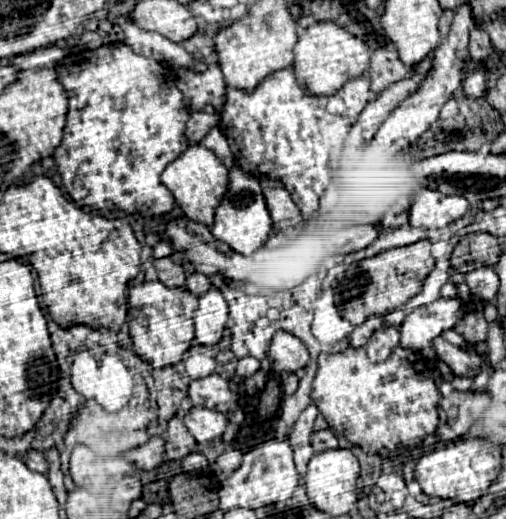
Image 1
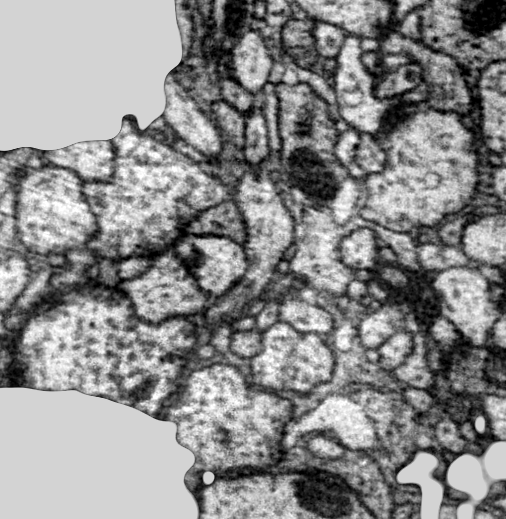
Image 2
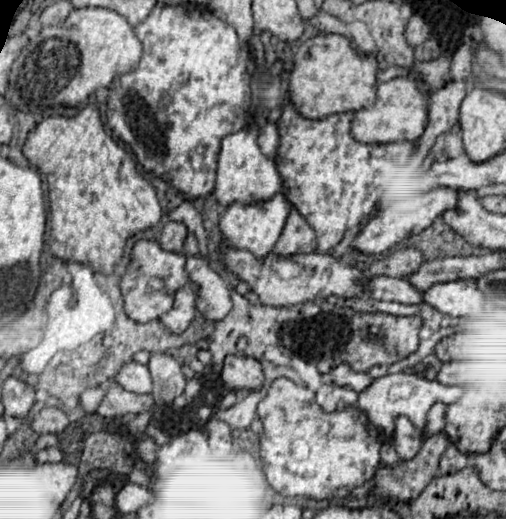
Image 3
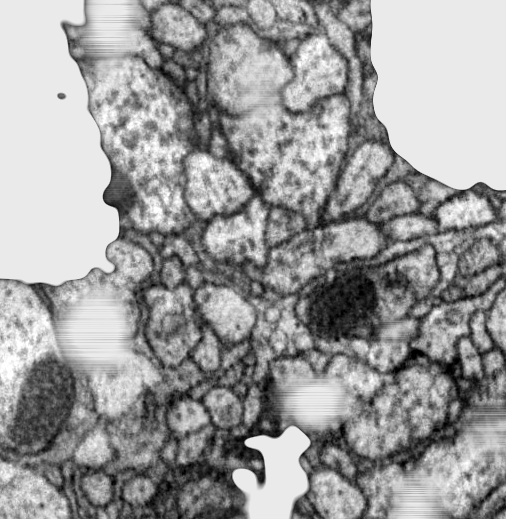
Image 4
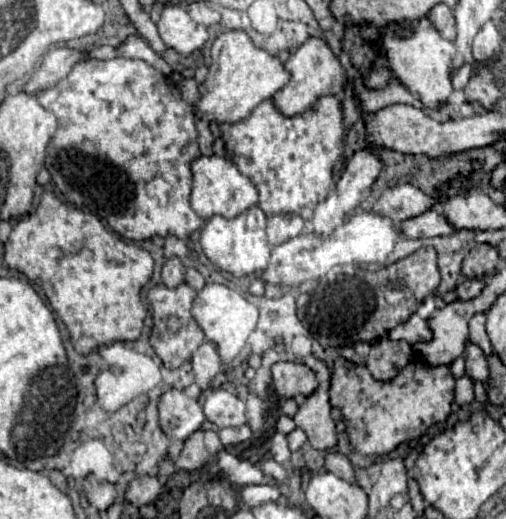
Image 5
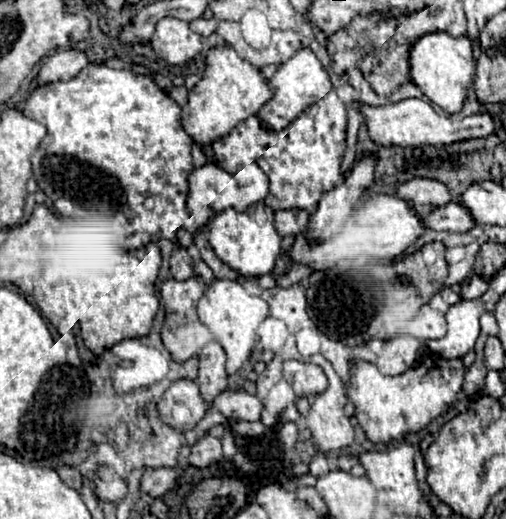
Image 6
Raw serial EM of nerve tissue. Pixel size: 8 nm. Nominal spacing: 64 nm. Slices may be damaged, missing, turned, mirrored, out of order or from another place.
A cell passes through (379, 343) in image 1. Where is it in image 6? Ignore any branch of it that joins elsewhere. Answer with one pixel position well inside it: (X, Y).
(399, 356)

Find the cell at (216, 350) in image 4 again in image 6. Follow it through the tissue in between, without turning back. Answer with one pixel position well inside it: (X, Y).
(213, 380)

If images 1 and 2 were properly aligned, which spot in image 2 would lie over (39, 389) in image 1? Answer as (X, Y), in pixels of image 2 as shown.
(328, 498)

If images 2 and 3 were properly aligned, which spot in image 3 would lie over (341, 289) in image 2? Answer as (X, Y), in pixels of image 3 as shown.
(208, 340)

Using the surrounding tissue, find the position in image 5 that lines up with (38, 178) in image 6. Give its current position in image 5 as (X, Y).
(47, 171)

